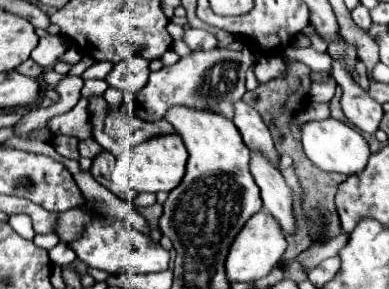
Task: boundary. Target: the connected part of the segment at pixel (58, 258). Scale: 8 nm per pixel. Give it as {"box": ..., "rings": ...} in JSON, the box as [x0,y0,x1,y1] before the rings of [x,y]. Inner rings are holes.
{"box":[50,242,76,266],"rings":[[[58,242],[50,252],[50,260],[58,266],[64,266],[64,264],[72,264],[76,260],[76,254],[70,250],[70,246],[66,242]]]}

